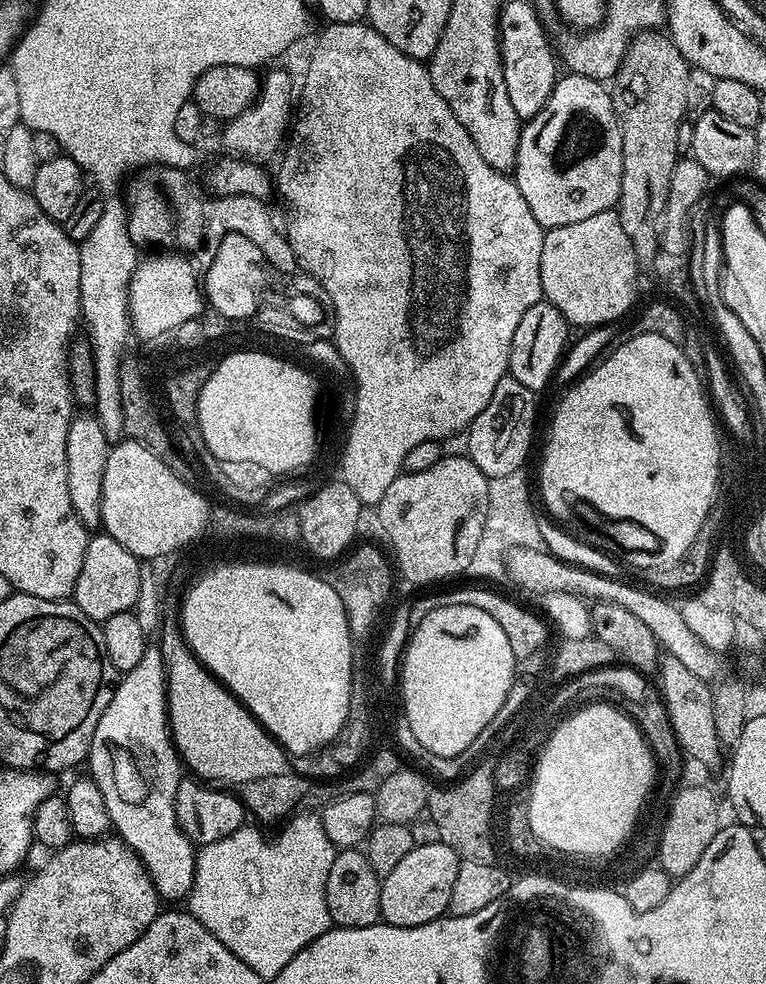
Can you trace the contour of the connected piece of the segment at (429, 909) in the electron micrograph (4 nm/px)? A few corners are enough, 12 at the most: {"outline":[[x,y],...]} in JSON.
{"outline":[[416,845],[383,877],[380,920],[413,928],[448,912],[460,862]]}

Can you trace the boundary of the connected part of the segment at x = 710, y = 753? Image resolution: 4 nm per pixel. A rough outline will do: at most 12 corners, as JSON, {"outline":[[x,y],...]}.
{"outline":[[658,660],[663,711],[681,749],[720,760],[711,685]]}

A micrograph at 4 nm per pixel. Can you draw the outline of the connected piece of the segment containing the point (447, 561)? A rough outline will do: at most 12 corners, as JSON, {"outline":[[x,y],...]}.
{"outline":[[467,454],[396,476],[378,505],[407,583],[465,573],[488,477]]}

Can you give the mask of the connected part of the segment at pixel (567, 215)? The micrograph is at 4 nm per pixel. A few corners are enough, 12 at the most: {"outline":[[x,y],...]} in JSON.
{"outline":[[571,74],[520,129],[514,179],[545,230],[617,207],[611,91]]}

